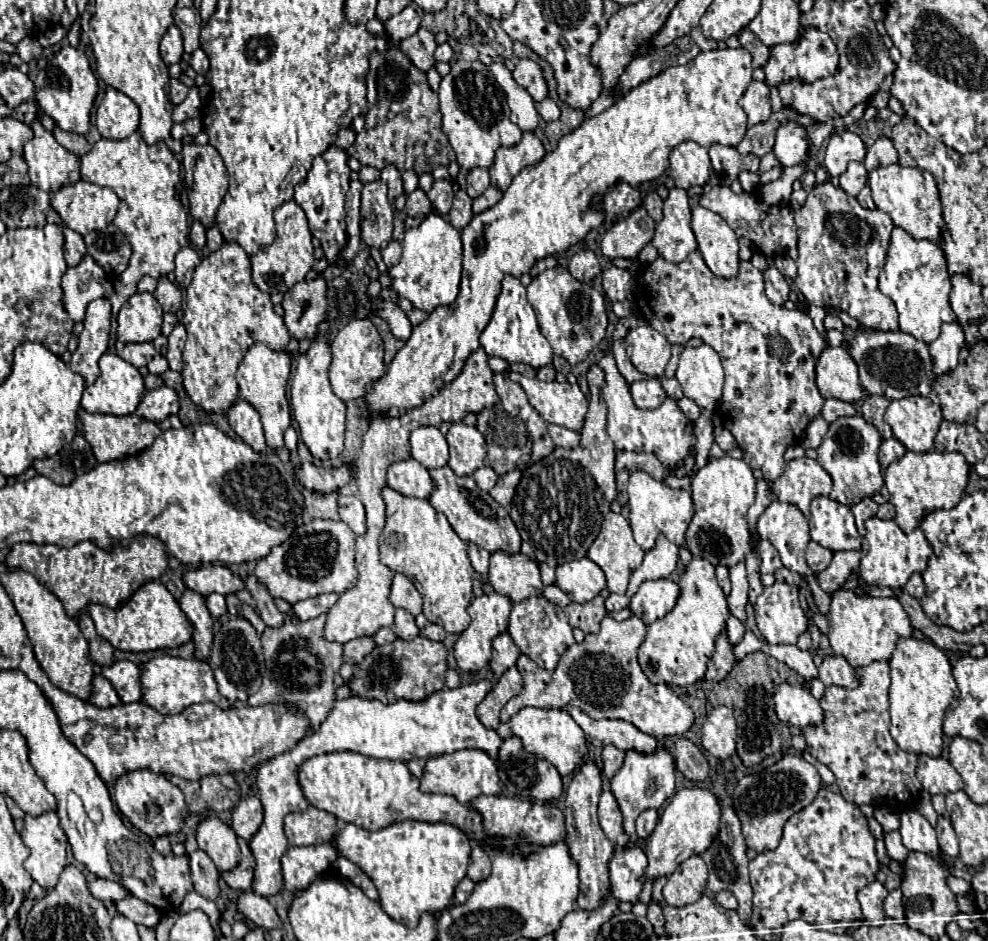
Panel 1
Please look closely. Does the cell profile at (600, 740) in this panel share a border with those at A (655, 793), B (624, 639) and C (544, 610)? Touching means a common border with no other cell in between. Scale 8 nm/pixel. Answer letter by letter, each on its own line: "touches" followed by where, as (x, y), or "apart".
A: touches (642, 751)
B: touches (611, 719)
C: apart

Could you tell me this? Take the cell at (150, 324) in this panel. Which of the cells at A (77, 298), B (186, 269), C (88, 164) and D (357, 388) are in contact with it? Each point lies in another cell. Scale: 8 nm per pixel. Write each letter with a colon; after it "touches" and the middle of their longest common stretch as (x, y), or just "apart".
A: apart
B: apart
C: touches (118, 314)
D: apart

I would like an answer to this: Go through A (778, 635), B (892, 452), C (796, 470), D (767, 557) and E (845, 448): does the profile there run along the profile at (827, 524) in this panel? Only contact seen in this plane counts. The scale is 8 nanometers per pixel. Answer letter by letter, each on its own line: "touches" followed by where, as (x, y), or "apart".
A: apart
B: apart
C: touches (812, 500)
D: apart
E: touches (839, 502)

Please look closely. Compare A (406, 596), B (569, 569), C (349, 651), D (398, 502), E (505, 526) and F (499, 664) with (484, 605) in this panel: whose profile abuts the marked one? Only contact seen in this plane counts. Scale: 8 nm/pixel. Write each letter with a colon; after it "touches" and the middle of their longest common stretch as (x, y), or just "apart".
A: apart
B: apart
C: apart
D: touches (468, 614)
E: apart
F: touches (491, 647)

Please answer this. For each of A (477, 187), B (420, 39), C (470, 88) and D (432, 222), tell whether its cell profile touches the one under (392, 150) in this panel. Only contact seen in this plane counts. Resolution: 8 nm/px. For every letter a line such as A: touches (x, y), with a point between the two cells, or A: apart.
A: apart
B: touches (410, 59)
C: touches (442, 129)
D: apart

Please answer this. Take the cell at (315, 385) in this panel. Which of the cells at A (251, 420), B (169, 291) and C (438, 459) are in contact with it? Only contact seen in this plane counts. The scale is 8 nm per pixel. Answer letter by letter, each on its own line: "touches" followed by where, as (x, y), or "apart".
A: apart
B: apart
C: apart

